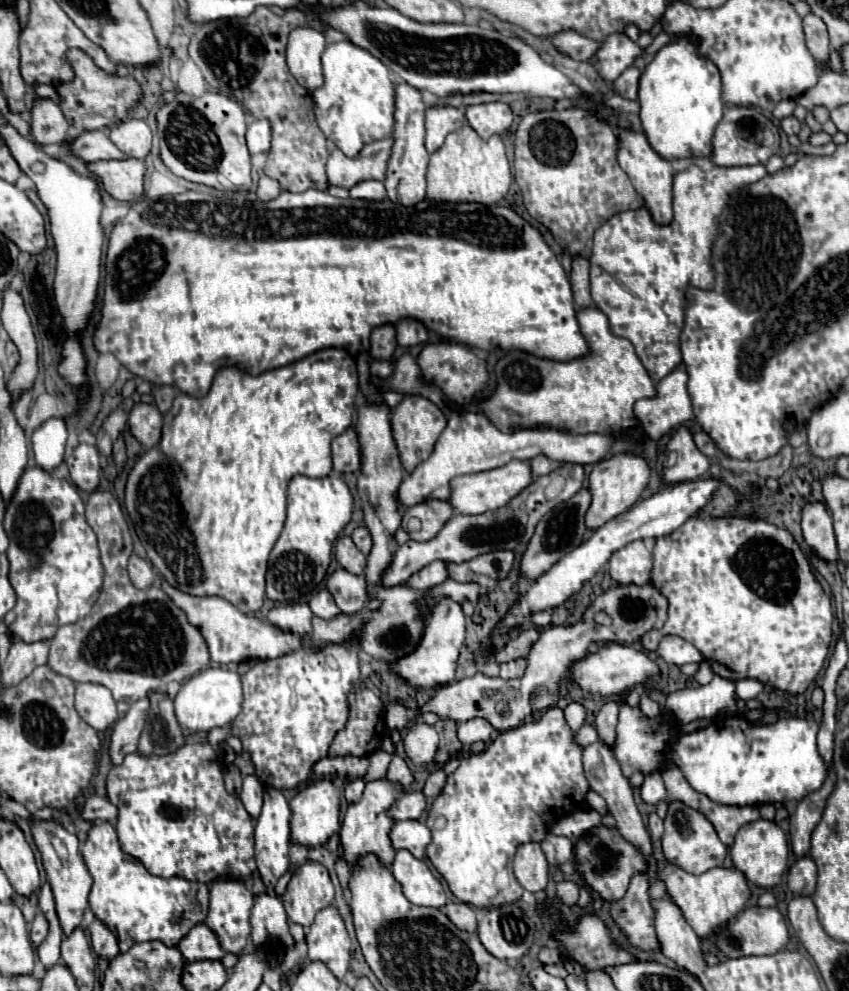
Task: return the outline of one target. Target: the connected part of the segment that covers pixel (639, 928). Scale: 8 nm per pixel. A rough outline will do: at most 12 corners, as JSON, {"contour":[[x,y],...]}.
{"contour":[[634,875],[628,893],[610,905],[626,941],[660,951],[650,877]]}

